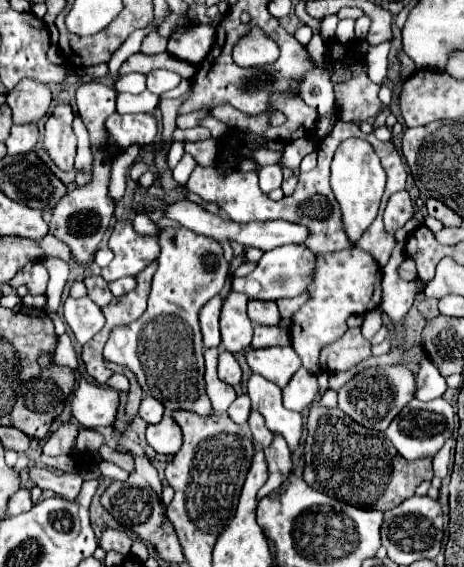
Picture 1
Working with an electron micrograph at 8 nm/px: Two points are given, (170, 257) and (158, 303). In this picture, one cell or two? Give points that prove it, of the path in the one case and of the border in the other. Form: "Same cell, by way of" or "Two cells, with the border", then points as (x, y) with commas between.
Same cell, by way of (163, 280)

